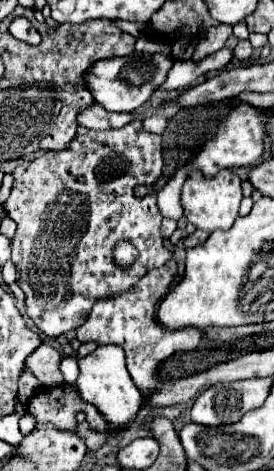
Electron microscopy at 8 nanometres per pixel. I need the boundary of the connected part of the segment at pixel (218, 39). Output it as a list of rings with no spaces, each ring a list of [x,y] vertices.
[[[228,24],[218,25],[218,29],[210,29],[208,37],[200,43],[200,47],[196,47],[196,53],[192,59],[200,59],[200,57],[206,57],[206,55],[212,55],[216,53],[218,49],[224,47],[226,39],[232,35],[232,27]]]

